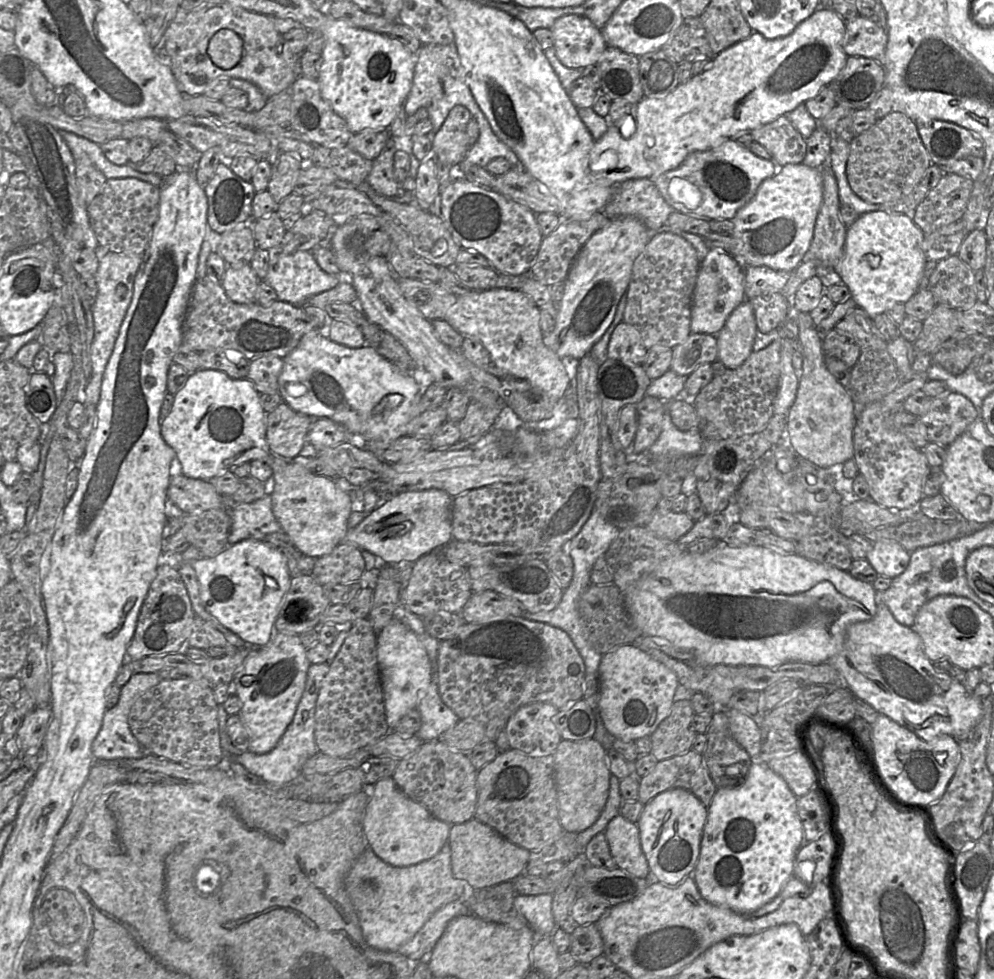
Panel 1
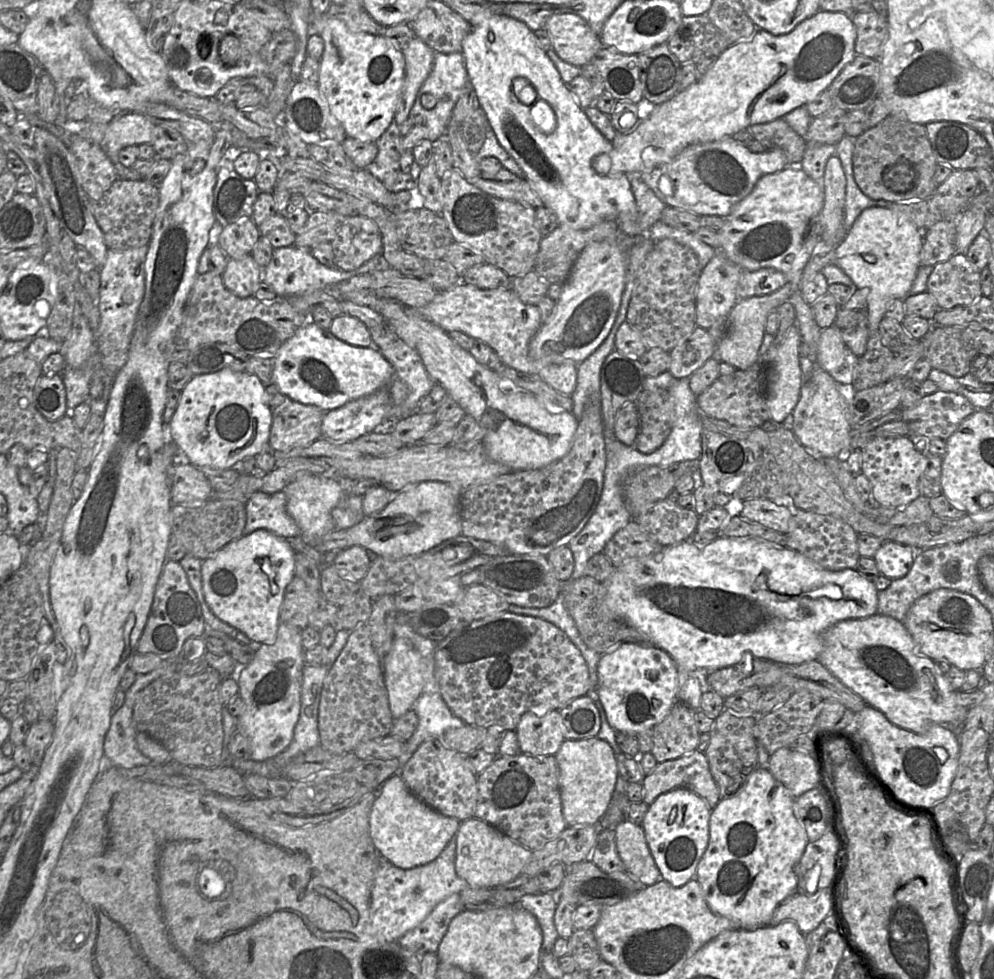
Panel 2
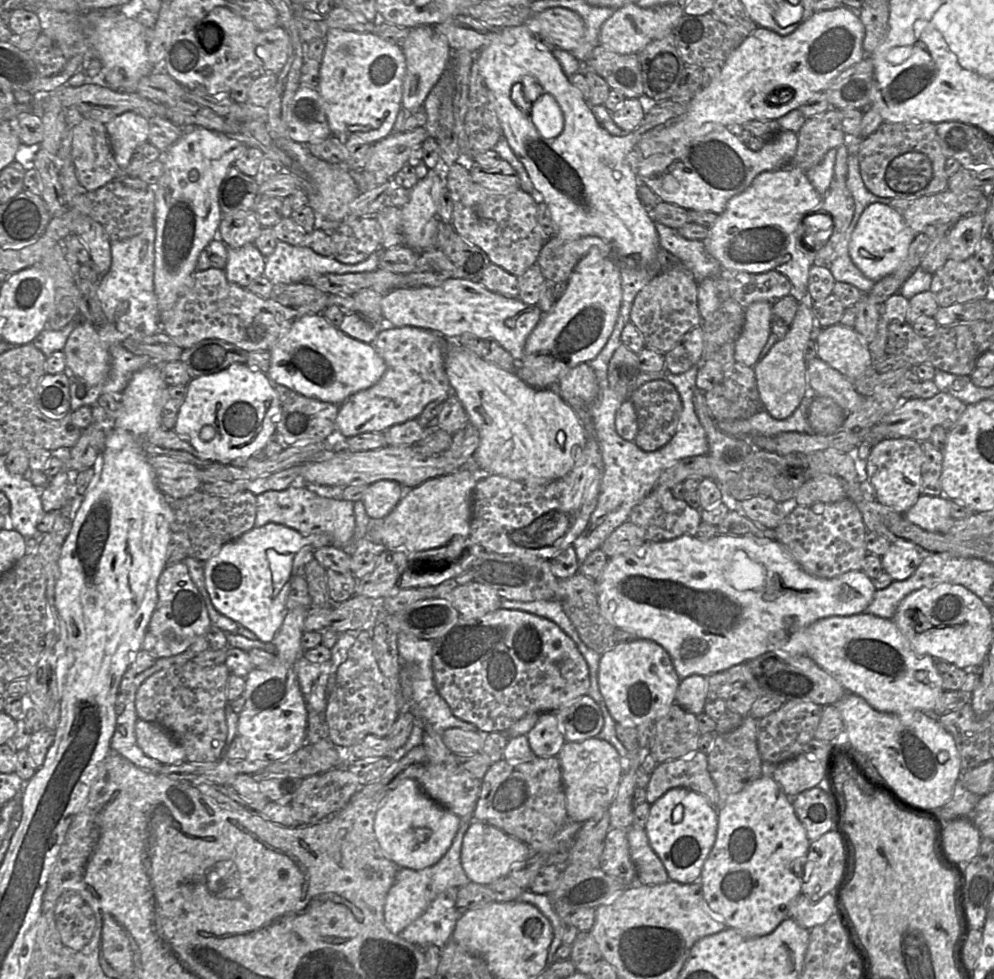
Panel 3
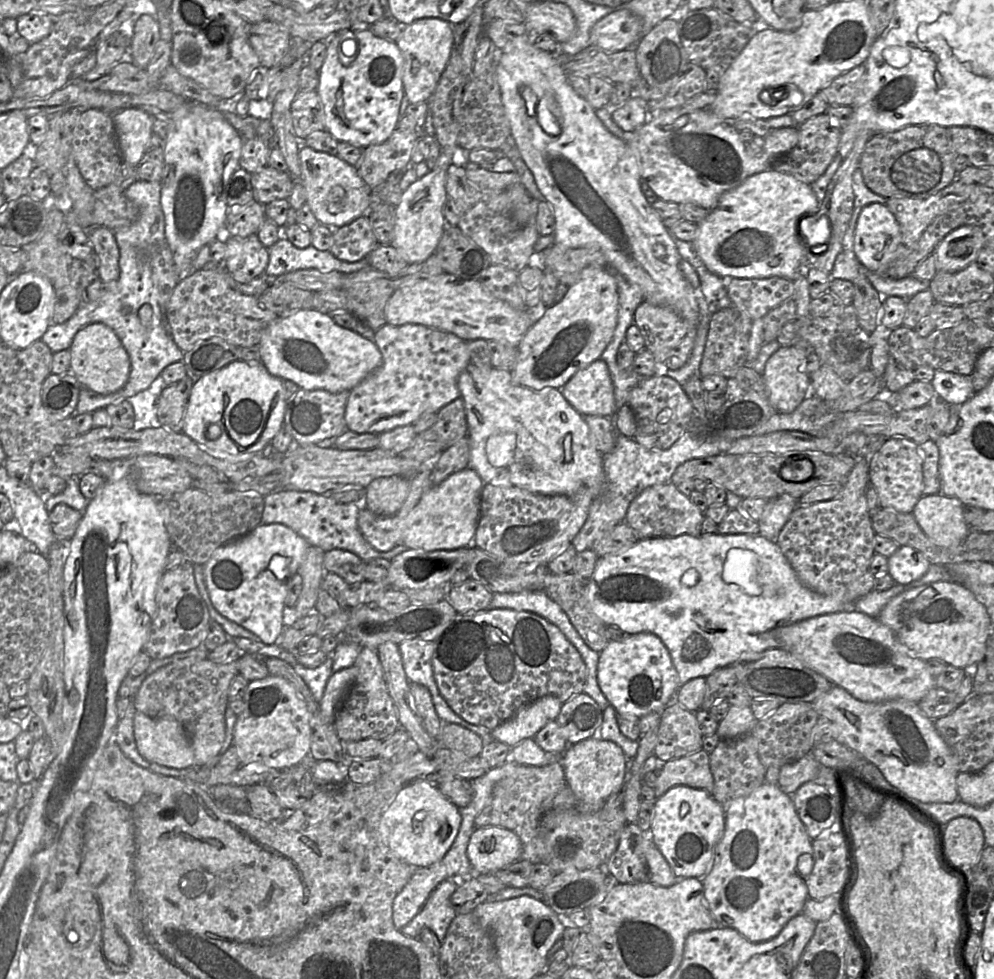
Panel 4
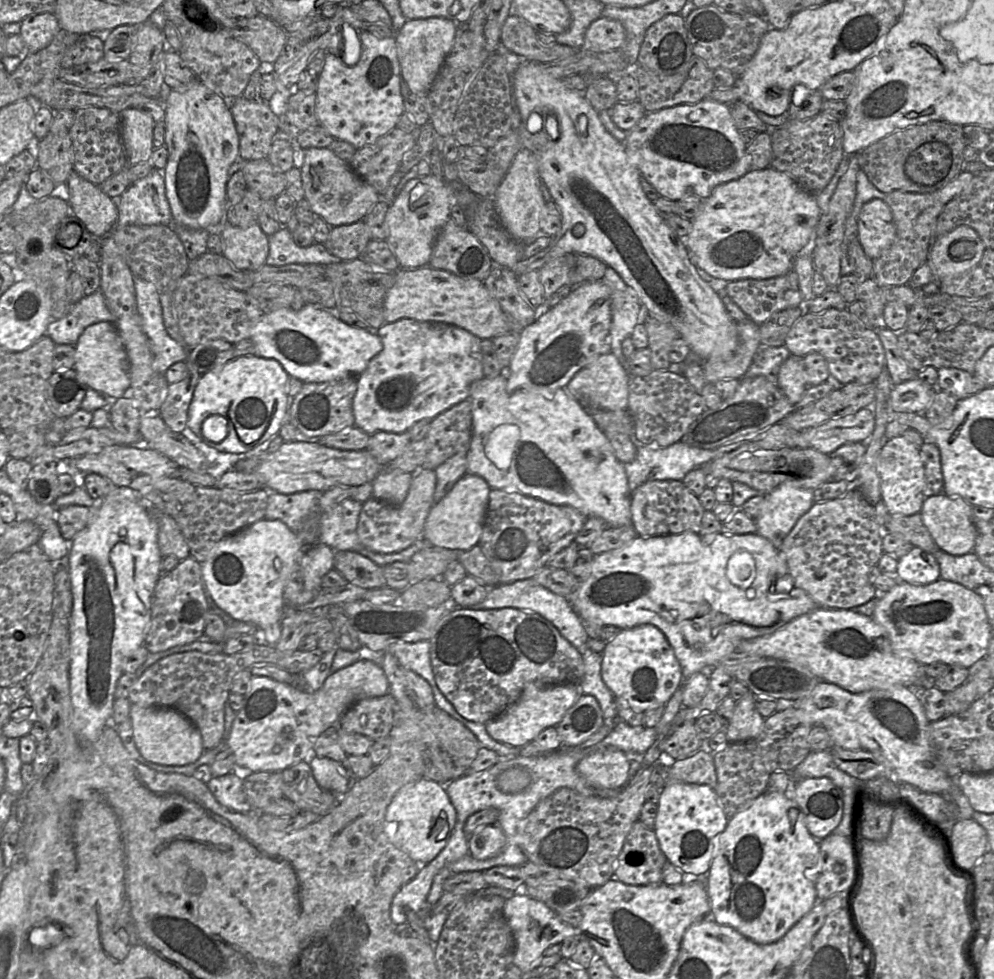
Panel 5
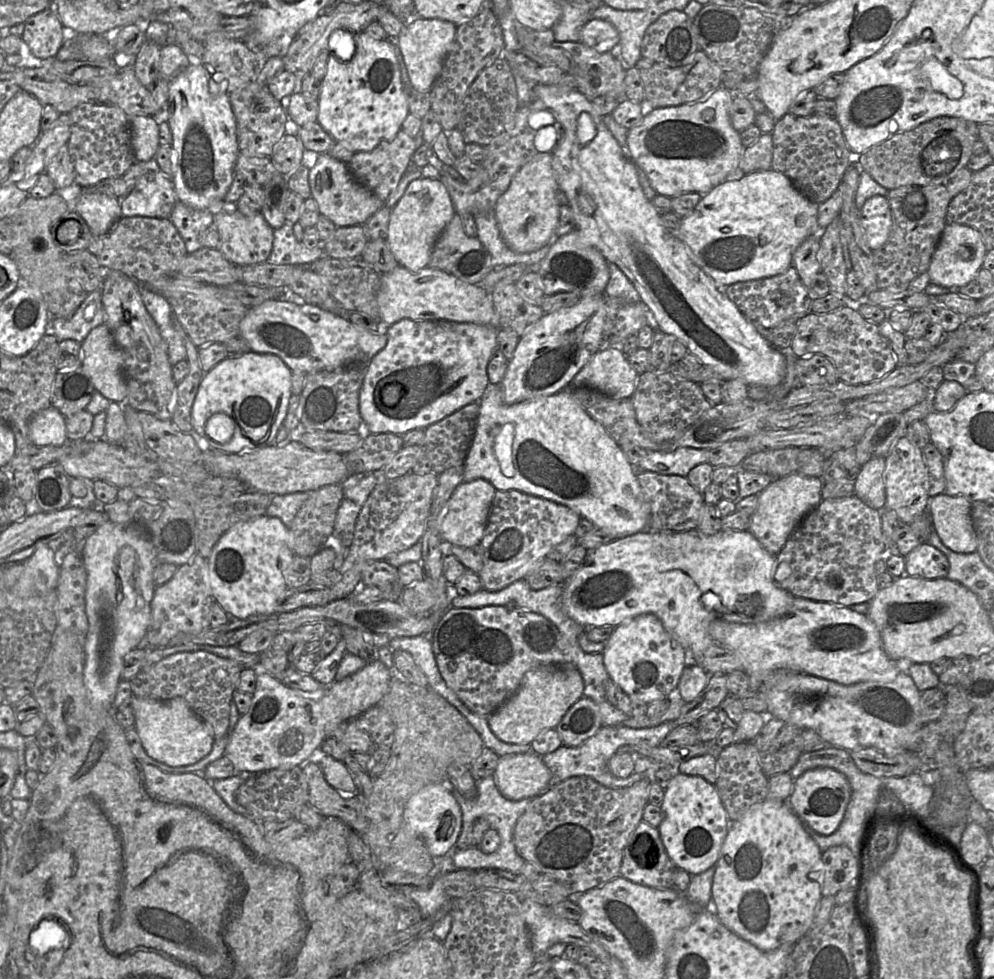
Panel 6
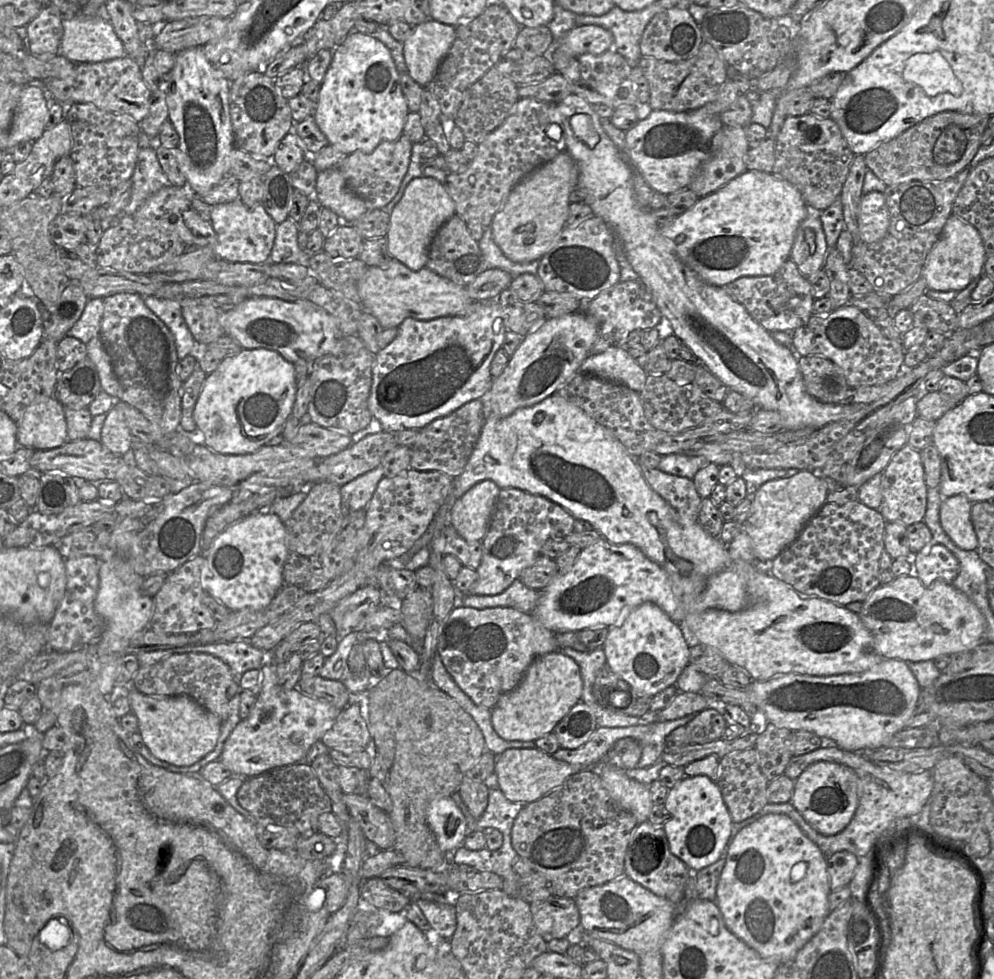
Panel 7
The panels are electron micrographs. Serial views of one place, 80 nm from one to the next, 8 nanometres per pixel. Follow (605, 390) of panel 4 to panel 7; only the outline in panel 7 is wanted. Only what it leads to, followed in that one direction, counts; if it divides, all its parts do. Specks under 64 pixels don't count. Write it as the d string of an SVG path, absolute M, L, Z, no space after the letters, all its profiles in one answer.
M612 347L601 353L590 354L581 364L579 372L621 383L636 392L644 388L648 375L630 357L626 347Z

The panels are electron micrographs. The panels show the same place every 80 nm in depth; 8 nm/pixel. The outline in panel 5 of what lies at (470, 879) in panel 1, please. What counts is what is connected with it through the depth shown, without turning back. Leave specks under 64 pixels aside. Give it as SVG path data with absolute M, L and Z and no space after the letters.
M498 824L478 828L468 838L468 853L478 860L497 855L505 846L506 837Z

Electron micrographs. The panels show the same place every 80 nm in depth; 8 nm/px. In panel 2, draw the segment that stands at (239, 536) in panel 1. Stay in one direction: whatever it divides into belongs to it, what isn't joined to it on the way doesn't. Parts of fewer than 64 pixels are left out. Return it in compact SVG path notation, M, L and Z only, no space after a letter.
M258 491L246 502L247 520L243 535L265 529L284 538L301 536L301 530L286 510L283 491L265 493Z

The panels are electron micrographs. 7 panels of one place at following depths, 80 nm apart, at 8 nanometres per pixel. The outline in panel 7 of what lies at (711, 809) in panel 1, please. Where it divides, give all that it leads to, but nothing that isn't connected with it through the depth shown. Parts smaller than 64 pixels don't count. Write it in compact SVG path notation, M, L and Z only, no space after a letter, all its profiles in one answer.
M766 814L751 824L742 828L731 840L725 853L725 865L721 873L718 886L716 904L718 905L727 928L741 941L753 949L761 957L774 962L785 962L802 948L821 928L829 914L828 896L831 892L829 875L827 872L827 858L819 847L807 837L801 828L784 814Z

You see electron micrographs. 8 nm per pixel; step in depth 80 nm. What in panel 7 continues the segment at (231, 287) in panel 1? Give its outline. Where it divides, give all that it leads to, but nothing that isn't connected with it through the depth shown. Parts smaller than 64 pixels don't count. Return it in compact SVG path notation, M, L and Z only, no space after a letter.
M239 199L212 206L210 221L216 234L215 244L212 250L216 257L228 262L240 263L265 263L269 261L271 250L275 240L275 229L277 224L265 211L262 203L253 208L246 207Z

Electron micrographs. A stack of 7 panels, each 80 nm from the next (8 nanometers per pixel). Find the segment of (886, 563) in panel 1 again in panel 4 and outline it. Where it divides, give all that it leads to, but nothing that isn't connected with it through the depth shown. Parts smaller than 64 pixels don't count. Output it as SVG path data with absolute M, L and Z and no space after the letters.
M900 546L888 557L888 571L895 583L908 585L923 577L932 564L911 546Z

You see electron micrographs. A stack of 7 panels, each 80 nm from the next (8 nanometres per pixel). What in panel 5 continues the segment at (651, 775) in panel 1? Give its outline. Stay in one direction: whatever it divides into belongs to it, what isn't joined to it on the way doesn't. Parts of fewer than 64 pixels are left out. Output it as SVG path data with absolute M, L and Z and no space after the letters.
M707 741L692 755L675 759L669 768L669 779L684 783L708 785L715 790L717 776L713 753L708 749Z

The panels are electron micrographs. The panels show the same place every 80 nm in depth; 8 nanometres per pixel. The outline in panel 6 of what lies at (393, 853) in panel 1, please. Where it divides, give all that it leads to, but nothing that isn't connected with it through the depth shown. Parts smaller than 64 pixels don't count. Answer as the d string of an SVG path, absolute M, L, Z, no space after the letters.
M447 782L426 785L407 801L404 809L404 820L422 839L428 852L434 858L441 858L452 853L462 828L462 812L455 800L453 786Z

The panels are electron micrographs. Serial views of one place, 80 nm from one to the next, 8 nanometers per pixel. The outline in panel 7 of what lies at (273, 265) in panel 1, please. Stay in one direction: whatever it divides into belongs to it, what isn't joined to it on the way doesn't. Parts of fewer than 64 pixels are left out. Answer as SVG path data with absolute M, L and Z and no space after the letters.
M290 217L277 224L269 262L297 263L308 267L310 257L298 245L299 230L299 224Z

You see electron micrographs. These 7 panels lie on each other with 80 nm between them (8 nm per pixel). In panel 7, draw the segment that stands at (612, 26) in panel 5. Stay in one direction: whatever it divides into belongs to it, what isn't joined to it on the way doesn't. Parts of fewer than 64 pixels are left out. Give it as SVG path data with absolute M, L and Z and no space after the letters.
M576 25L564 37L554 40L551 52L601 55L613 47L614 38L609 30L596 25Z

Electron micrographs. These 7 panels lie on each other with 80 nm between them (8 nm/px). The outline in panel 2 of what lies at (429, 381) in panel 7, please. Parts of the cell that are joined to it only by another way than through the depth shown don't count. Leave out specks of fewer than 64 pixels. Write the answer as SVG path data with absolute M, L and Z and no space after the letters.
M397 338L381 354L393 367L389 382L376 392L346 403L344 406L326 411L321 424L322 437L334 442L354 441L371 433L383 423L395 423L417 412L420 401L430 392L436 382L429 376L419 354L403 340Z

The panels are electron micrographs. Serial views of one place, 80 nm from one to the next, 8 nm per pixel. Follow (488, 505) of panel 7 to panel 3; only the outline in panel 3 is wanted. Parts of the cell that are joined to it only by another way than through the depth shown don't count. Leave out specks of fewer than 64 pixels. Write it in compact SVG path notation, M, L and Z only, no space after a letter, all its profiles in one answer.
M459 470L429 479L415 488L402 487L402 498L380 525L380 542L386 550L420 552L446 546L456 537L470 535L472 494L477 481L489 474L481 471Z

